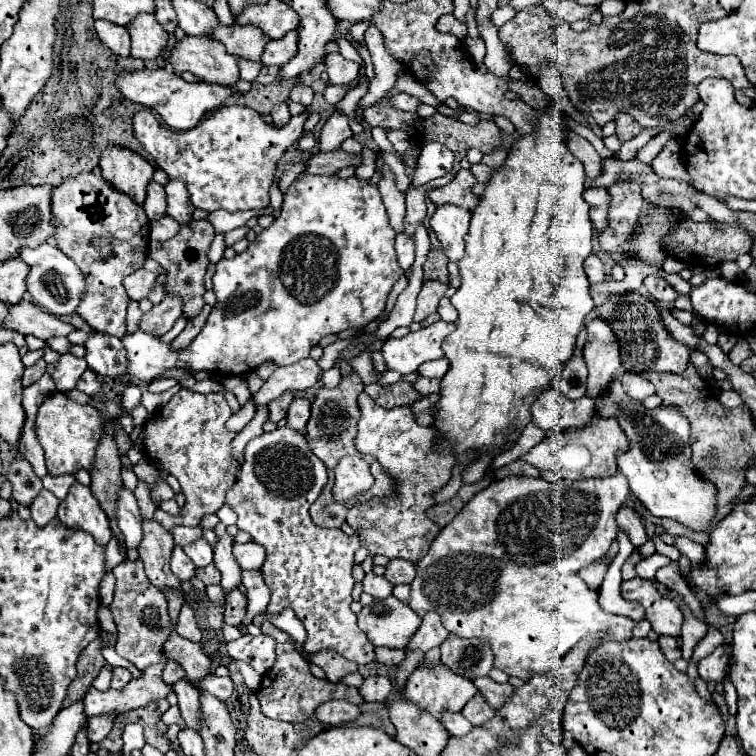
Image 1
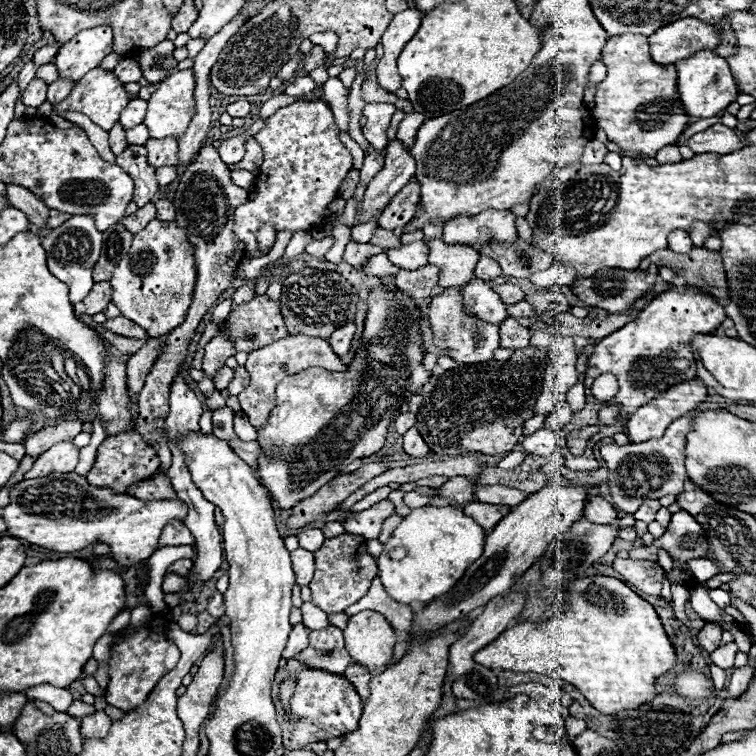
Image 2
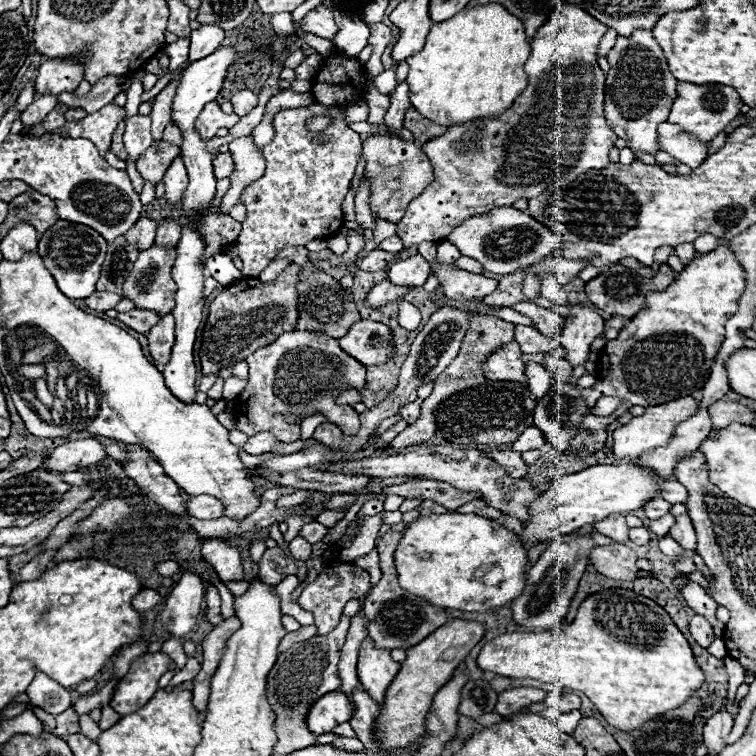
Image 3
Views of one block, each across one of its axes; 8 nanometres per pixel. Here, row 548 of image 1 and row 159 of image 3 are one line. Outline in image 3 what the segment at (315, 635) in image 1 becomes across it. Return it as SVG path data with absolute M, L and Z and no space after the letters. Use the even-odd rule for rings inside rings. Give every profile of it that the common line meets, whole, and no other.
M320 102L282 110L274 116L274 138L262 148L266 172L242 192L248 208L238 238L244 278L258 278L282 248L306 246L310 240L330 238L342 228L342 200L358 166L358 154L362 152L362 140L346 126L344 116L346 108L342 104L326 108ZM312 116L332 116L332 124L320 132L312 132L306 128Z

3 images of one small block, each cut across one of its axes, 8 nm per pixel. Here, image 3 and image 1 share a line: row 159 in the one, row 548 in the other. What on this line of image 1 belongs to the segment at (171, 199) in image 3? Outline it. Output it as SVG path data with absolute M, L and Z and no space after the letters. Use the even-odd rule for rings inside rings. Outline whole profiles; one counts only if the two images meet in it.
M176 546L174 554L172 554L172 572L180 578L180 580L190 580L196 574L196 566L194 562L184 554L184 550L180 546Z

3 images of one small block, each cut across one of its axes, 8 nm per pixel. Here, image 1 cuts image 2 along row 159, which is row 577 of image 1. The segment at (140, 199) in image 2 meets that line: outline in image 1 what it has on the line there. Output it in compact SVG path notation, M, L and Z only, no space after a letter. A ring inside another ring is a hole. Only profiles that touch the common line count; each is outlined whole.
M122 562L114 568L116 576L116 592L110 610L114 614L114 622L118 626L118 642L116 652L132 662L138 670L146 670L152 664L166 660L164 642L170 638L172 624L168 616L168 602L156 586L152 586L144 574L142 562Z

